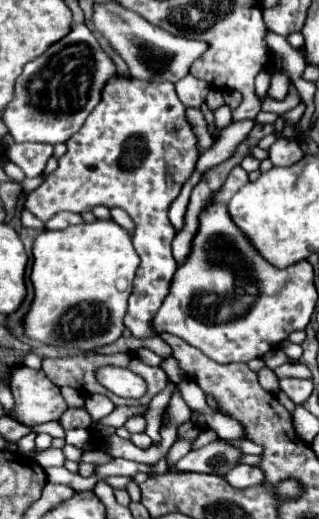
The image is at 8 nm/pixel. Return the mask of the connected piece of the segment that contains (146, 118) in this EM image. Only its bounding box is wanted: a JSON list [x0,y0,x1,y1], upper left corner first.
[25,76,197,338]

